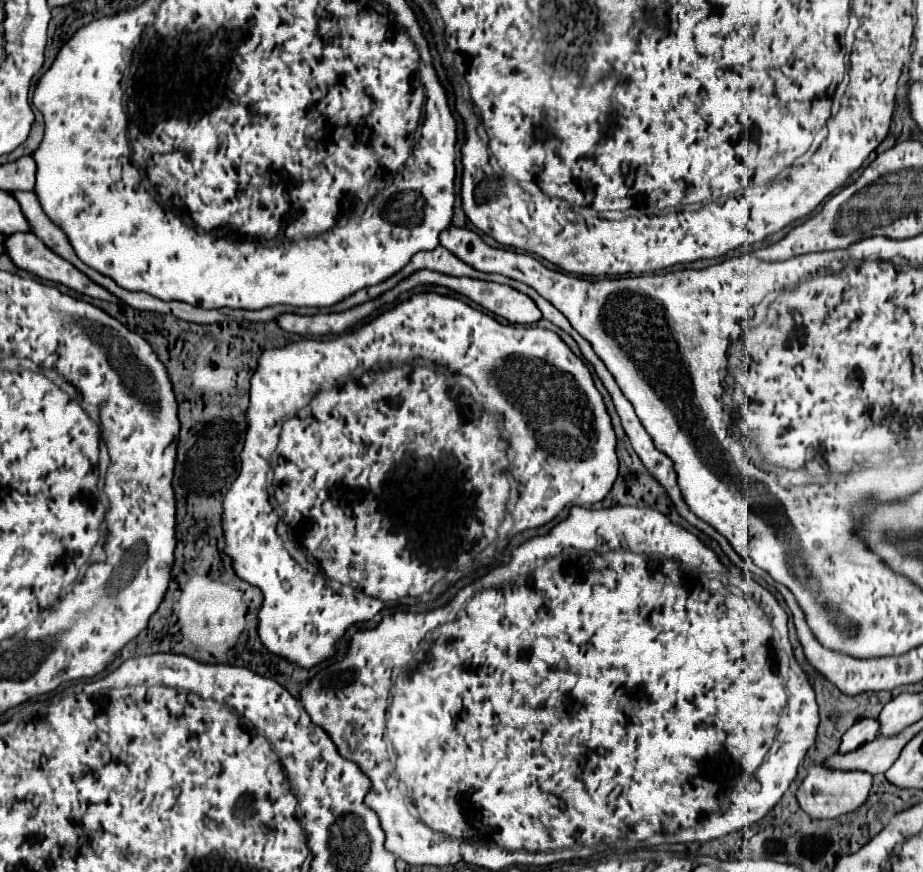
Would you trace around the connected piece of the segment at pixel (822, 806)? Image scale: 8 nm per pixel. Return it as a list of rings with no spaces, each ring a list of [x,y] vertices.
[[[817,762],[809,768],[807,778],[799,786],[797,800],[799,800],[799,806],[811,818],[819,818],[819,820],[821,818],[837,818],[841,814],[857,810],[867,800],[871,784],[873,784],[873,776],[867,774],[867,772],[861,772],[861,770],[853,770],[853,772],[833,770],[833,768],[827,768],[825,762]]]

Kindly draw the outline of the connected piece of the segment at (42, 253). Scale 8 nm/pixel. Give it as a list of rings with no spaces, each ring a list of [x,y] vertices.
[[[33,232],[31,234],[11,234],[7,236],[7,254],[11,256],[11,260],[15,262],[15,266],[27,270],[27,272],[33,272],[35,276],[43,278],[43,280],[49,280],[49,282],[57,282],[57,284],[63,284],[75,292],[81,292],[81,294],[87,294],[91,298],[99,298],[99,300],[107,300],[107,302],[121,302],[115,294],[111,294],[109,290],[105,290],[103,286],[95,284],[91,278],[87,278],[81,270],[77,270],[75,266],[71,266],[71,262],[63,260],[59,254],[55,254],[53,250],[49,250],[43,240],[39,240]]]

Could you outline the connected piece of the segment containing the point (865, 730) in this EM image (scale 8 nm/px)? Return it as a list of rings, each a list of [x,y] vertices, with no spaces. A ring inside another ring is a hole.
[[[863,718],[863,720],[859,720],[857,724],[853,724],[853,726],[845,732],[845,736],[843,736],[843,740],[841,740],[841,746],[839,746],[839,752],[841,752],[841,754],[847,754],[847,752],[859,748],[863,742],[875,740],[877,734],[879,734],[879,720]]]

